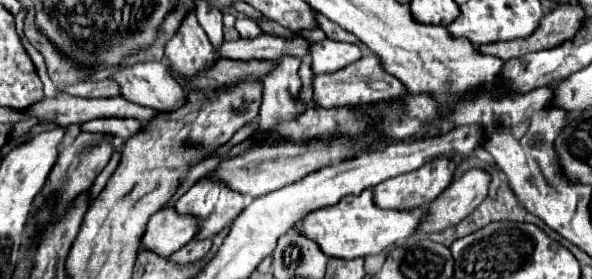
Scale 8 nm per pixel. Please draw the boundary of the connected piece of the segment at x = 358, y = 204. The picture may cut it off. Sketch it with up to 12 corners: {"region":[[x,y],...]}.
{"region":[[349,194],[297,228],[327,256],[359,258],[419,230],[423,208]]}

